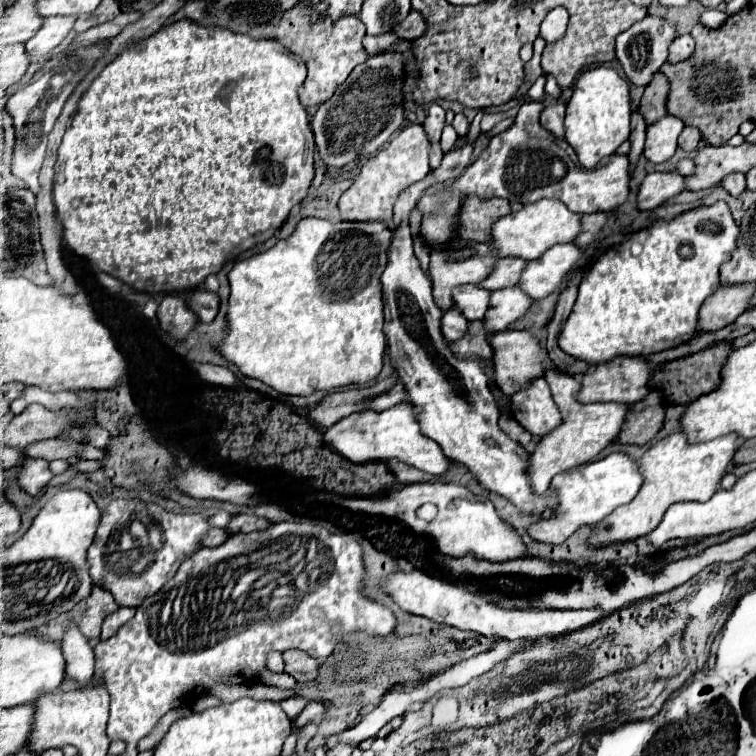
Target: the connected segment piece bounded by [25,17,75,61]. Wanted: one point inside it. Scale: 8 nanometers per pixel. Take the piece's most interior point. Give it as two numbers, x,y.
54,30

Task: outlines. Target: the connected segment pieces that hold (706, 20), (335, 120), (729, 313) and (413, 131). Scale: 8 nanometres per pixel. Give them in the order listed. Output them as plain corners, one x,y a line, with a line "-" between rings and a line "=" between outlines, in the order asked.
705,9
703,15
701,15
701,25
717,29
717,27
721,27
725,23
725,19
727,19
725,11
721,11
721,9
=
399,53
373,55
351,71
347,81
337,87
335,95
329,101
319,105
317,113
311,119
311,129
315,135
315,143
317,143
317,155
323,159
323,163
327,167
343,167
349,161
359,159
363,153
363,147
365,147
365,155
375,153
395,131
399,131
399,127
405,119
403,103
401,103
403,101
403,95
401,95
403,79
401,77
403,77
403,55
399,55
=
731,285
719,287
699,309
697,331
719,331
733,323
741,313
749,309
753,285
=
411,125
403,131
399,131
389,145
377,151
361,169
359,177
353,181
353,185
341,195
339,199
339,213
341,221
385,221
389,223
393,217
393,205
399,197
399,193
409,187
411,183
421,181
429,167
429,139
421,125

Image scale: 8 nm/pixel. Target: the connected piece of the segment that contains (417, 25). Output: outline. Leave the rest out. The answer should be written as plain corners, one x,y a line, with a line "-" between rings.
411,11
407,15
407,19
403,19
403,23
395,25
393,33
399,37
399,39
407,39
407,41
413,41
417,39
421,33
425,31
425,23
423,23
423,17
415,11

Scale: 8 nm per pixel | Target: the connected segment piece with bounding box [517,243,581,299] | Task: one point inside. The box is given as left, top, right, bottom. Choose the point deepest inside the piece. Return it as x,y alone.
541,277

